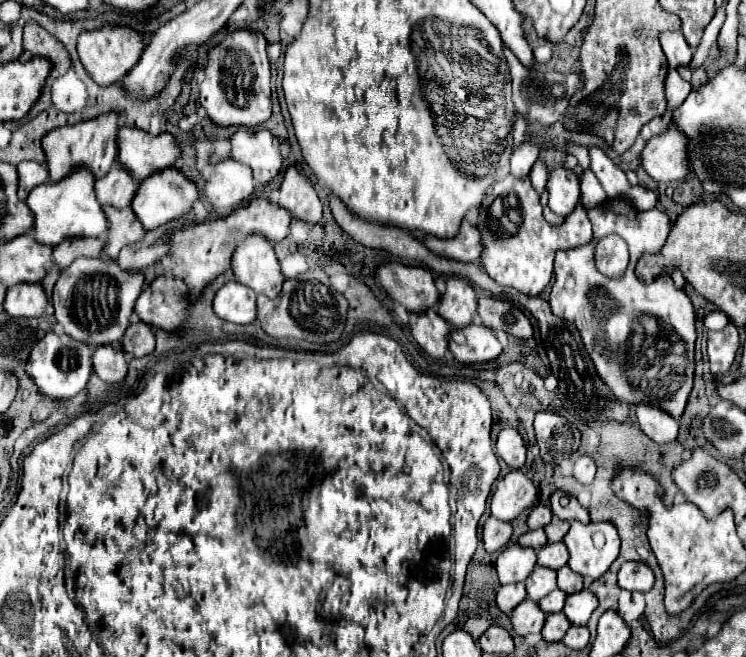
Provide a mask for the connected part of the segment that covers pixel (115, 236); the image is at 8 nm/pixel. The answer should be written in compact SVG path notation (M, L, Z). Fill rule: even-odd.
M103 205L103 211L109 219L105 253L109 253L109 257L117 259L121 247L143 241L147 231L141 227L141 221L137 221L137 217L133 217L133 209L129 209L129 207L113 209L111 205Z

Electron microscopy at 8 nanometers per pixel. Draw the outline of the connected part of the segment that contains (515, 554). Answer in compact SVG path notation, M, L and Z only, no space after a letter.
M517 543L505 547L495 563L501 585L525 581L529 577L529 573L533 573L535 565L537 565L535 549L521 547Z

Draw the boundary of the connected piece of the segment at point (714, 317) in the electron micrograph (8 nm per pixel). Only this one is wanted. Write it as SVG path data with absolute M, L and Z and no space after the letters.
M711 311L705 317L705 327L707 329L723 329L727 323L729 323L729 319L727 319L727 315L723 311Z

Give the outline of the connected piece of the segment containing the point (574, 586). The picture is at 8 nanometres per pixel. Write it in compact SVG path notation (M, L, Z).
M565 565L557 571L557 585L559 585L559 589L563 589L569 595L579 593L583 589L583 577L579 573L573 573L569 569L569 565Z

